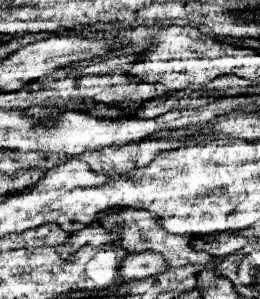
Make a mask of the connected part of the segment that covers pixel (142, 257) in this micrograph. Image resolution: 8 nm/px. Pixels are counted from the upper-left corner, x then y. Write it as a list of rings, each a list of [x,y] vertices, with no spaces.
[[[142,251],[142,253],[126,253],[120,267],[118,277],[122,283],[142,281],[148,277],[154,277],[158,273],[166,273],[166,261],[160,253],[154,251]]]

